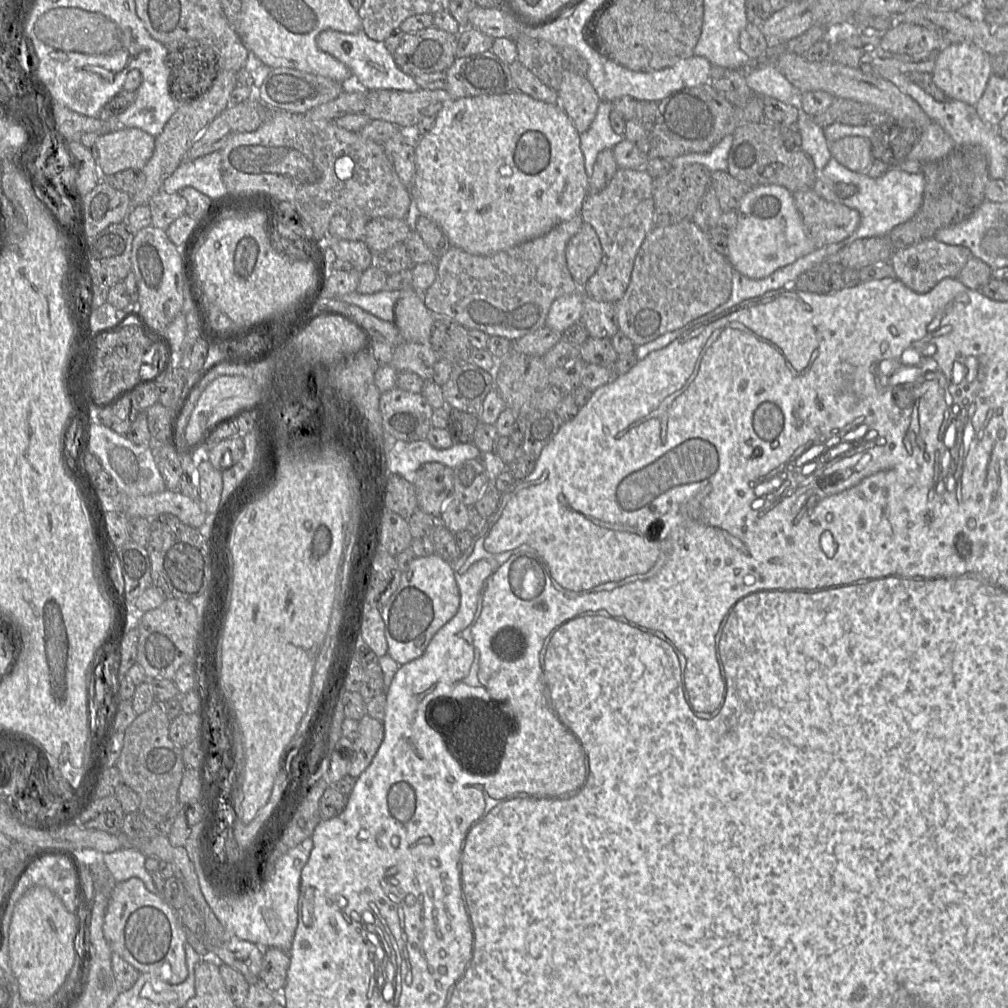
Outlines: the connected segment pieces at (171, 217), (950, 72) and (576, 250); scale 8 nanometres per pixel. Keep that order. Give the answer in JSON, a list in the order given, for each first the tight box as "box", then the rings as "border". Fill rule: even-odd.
[{"box":[148,187,187,230],"border":[[[161,187],[159,193],[150,199],[148,205],[151,210],[151,225],[166,230],[170,224],[185,213],[187,201],[178,193],[168,194],[164,192]]]},{"box":[931,43,992,106],"border":[[[969,43],[946,44],[939,52],[931,73],[934,83],[951,99],[975,106],[992,75],[991,56]]]},{"box":[565,223,602,288],"border":[[[583,223],[565,249],[567,268],[579,288],[596,272],[602,259],[602,247],[593,227]]]}]

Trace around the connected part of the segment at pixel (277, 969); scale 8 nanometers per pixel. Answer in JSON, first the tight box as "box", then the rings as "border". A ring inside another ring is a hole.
{"box":[258,947,290,997],"border":[[[276,947],[264,949],[262,966],[258,975],[258,981],[272,992],[279,992],[281,997],[281,992],[286,985],[290,961],[290,955],[287,950],[282,950]]]}

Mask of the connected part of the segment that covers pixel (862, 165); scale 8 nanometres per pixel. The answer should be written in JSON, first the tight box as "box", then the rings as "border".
{"box":[829,136,872,173],"border":[[[847,136],[829,143],[830,153],[841,165],[854,172],[866,173],[872,160],[869,139]]]}

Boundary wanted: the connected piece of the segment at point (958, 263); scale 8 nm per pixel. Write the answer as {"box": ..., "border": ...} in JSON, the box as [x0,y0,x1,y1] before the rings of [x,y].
{"box":[889,237,974,293],"border":[[[933,237],[895,251],[889,262],[905,286],[916,293],[927,293],[945,278],[957,278],[971,257],[974,256],[967,247],[945,244]]]}

